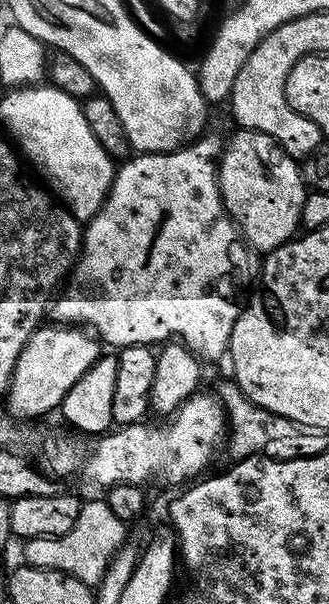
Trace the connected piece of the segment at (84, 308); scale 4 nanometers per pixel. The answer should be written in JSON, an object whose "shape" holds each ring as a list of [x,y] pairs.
{"shape":[[[199,138],[195,142],[186,144],[185,147],[179,147],[177,151],[135,154],[133,157],[127,158],[115,170],[114,180],[102,210],[96,213],[94,219],[85,224],[82,250],[77,263],[74,264],[68,276],[68,282],[61,288],[57,298],[53,300],[52,319],[55,324],[85,325],[103,344],[111,343],[114,349],[131,347],[137,343],[147,345],[158,343],[157,345],[162,345],[167,341],[179,339],[202,361],[218,359],[221,355],[223,358],[227,354],[230,346],[230,334],[239,315],[242,314],[244,306],[243,300],[238,300],[238,294],[247,294],[246,296],[249,296],[251,294],[250,283],[257,284],[259,282],[260,259],[257,254],[252,253],[246,240],[242,238],[242,232],[239,231],[237,223],[231,219],[226,207],[222,204],[222,194],[218,188],[218,165],[216,160],[222,154],[223,140],[206,138]]]}

